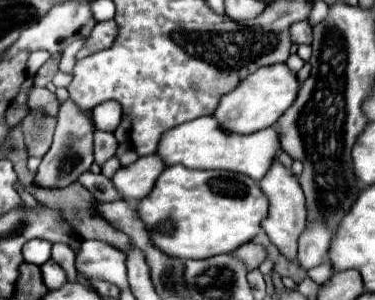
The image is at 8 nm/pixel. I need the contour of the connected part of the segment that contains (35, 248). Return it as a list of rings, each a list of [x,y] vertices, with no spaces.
[[[31,239],[29,243],[25,243],[23,247],[23,257],[27,263],[35,263],[35,265],[43,265],[45,261],[49,261],[49,241],[45,239]]]

